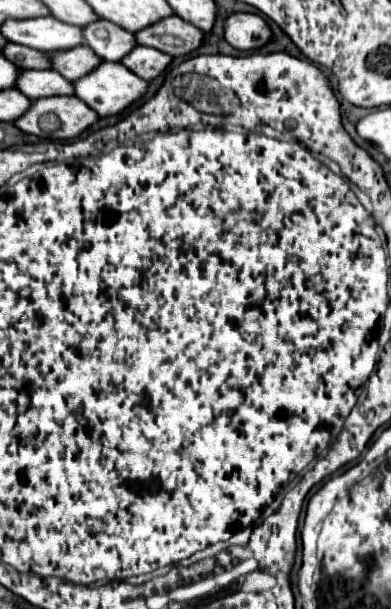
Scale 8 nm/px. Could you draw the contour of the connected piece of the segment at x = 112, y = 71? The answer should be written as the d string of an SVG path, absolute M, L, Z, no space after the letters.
M101 62L99 66L95 66L89 74L81 76L79 80L71 82L73 84L73 90L75 90L75 96L81 98L89 108L93 108L99 116L111 116L111 114L117 114L121 110L125 110L133 100L137 100L145 88L147 88L147 82L137 78L131 70L127 70L125 66L121 66L119 62Z

